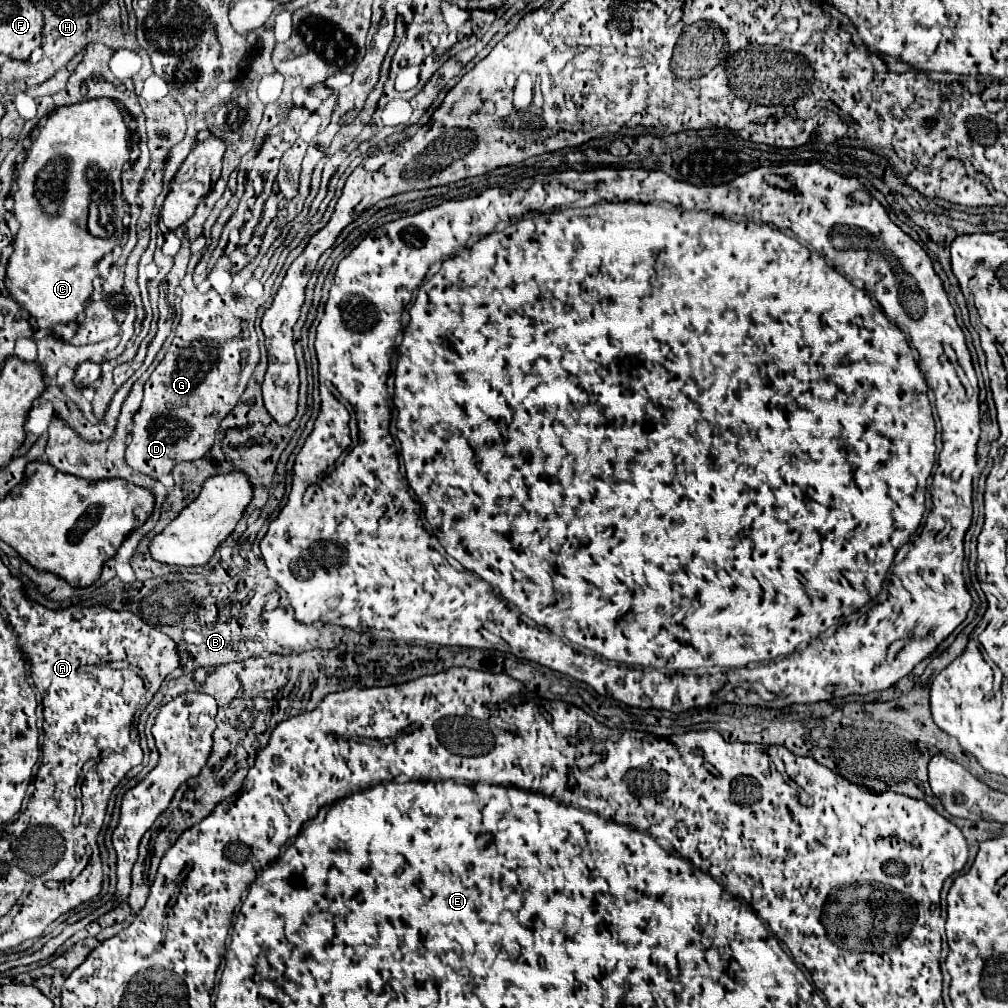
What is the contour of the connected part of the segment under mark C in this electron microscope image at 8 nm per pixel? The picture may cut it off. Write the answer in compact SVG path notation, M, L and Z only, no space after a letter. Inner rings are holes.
M90 99L70 107L54 109L48 119L40 125L40 133L34 139L28 157L18 173L14 199L14 215L20 229L14 237L14 251L6 267L6 289L10 297L18 301L32 317L36 327L52 329L56 325L66 325L76 321L84 313L84 305L90 299L94 287L92 281L98 275L96 263L110 253L122 239L122 217L124 217L124 197L120 187L120 175L130 163L130 133L122 121L122 111L112 99ZM92 197L106 197L114 211L114 237L94 237L88 231L88 207Z

